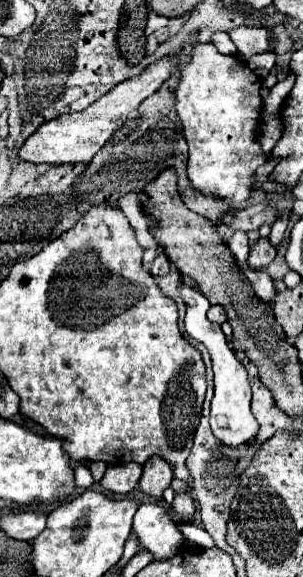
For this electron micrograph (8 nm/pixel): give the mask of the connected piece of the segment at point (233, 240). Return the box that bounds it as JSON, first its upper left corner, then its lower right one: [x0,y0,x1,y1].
[226,232,250,268]

